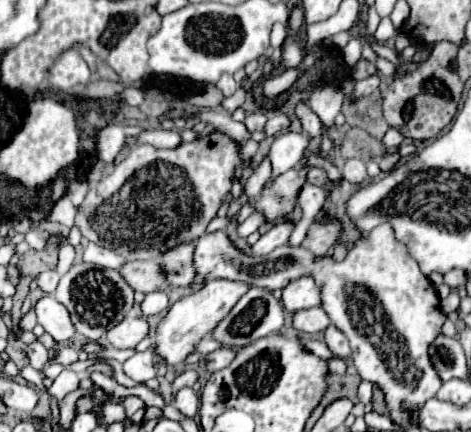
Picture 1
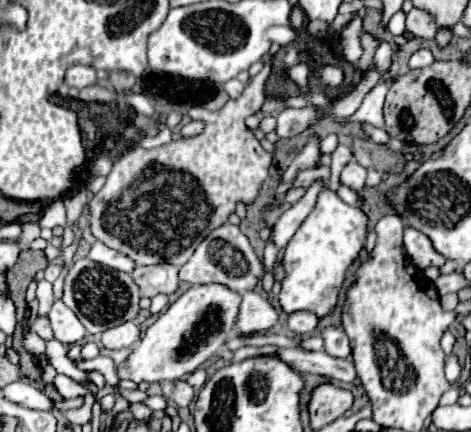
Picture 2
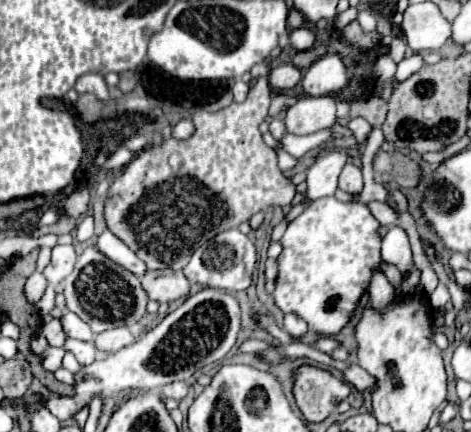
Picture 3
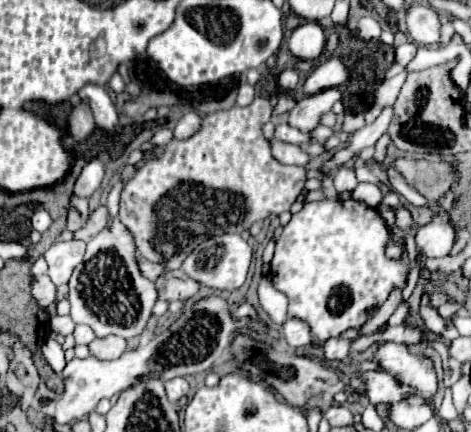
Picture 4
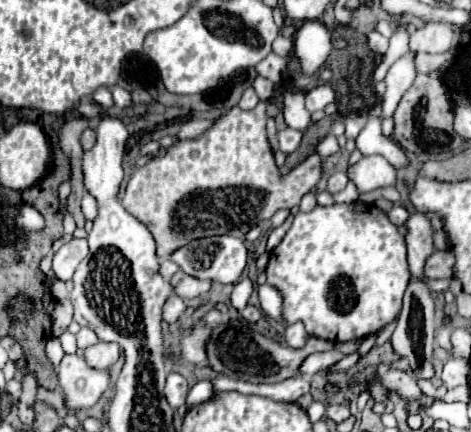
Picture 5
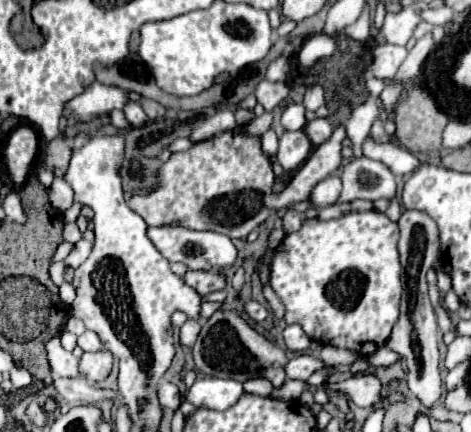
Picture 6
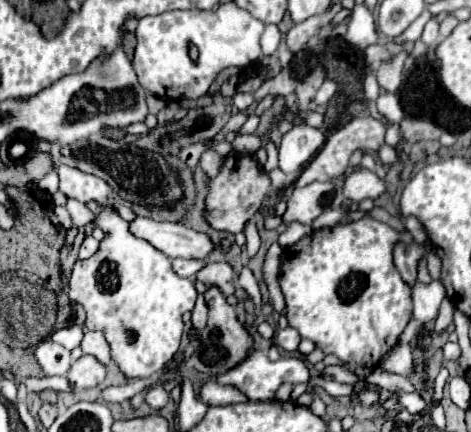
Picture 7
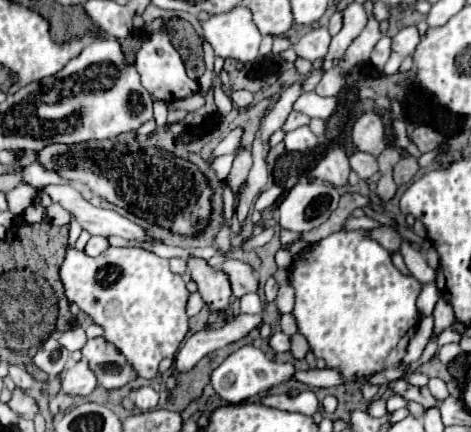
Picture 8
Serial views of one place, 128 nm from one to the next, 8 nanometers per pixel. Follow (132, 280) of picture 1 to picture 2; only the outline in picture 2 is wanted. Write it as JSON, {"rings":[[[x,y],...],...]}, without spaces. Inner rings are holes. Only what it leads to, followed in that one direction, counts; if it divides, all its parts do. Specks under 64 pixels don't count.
{"rings":[[[154,264],[154,266],[136,266],[132,272],[134,282],[140,286],[142,296],[156,296],[156,294],[172,294],[180,286],[178,268],[172,264]]]}

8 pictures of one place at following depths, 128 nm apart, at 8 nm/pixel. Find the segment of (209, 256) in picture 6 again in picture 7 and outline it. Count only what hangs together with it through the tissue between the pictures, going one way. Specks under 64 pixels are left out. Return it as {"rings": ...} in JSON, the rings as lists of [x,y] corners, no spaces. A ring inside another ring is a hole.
{"rings":[[[134,218],[132,234],[148,240],[156,250],[170,258],[204,260],[216,248],[208,234],[196,232],[178,222],[156,222],[152,218]]]}

